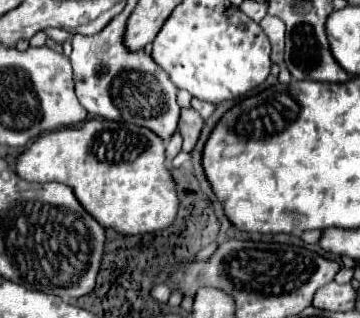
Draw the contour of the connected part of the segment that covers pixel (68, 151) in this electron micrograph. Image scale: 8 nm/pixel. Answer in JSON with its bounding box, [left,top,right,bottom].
[16,119,176,235]

